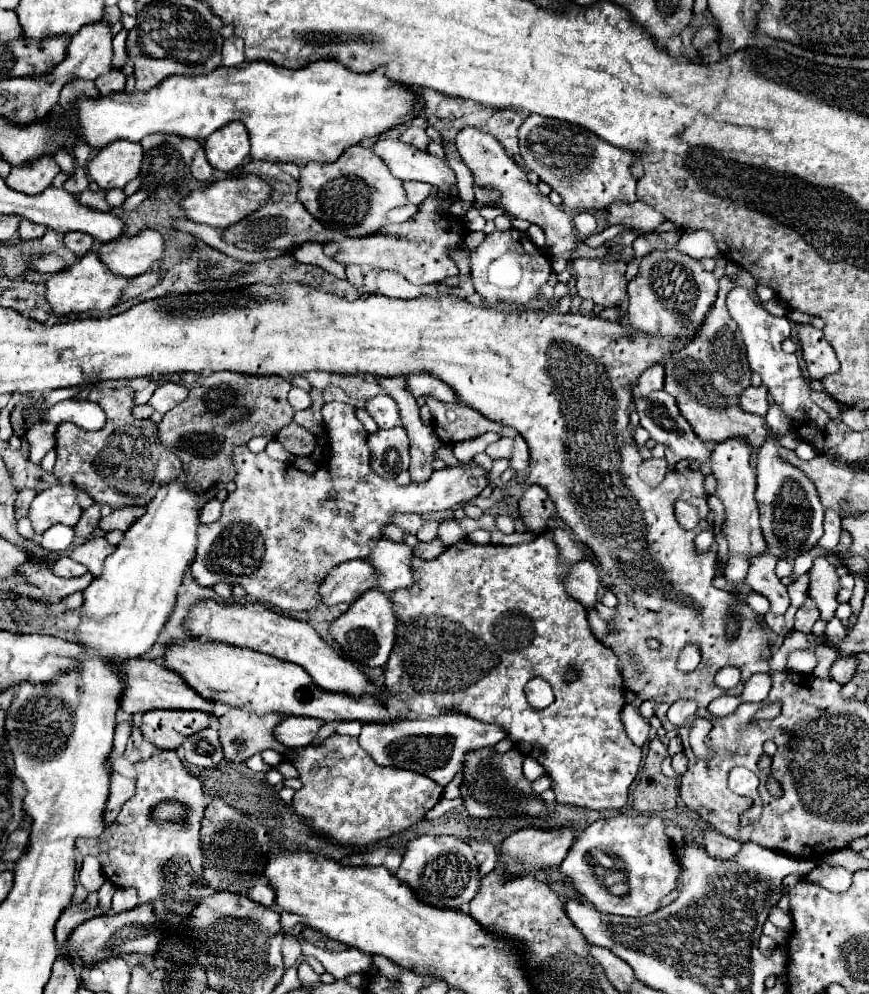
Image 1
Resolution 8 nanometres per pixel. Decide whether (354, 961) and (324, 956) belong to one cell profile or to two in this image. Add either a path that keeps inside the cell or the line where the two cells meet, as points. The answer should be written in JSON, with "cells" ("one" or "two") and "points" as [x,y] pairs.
{"cells":"one","points":[[340,959]]}

